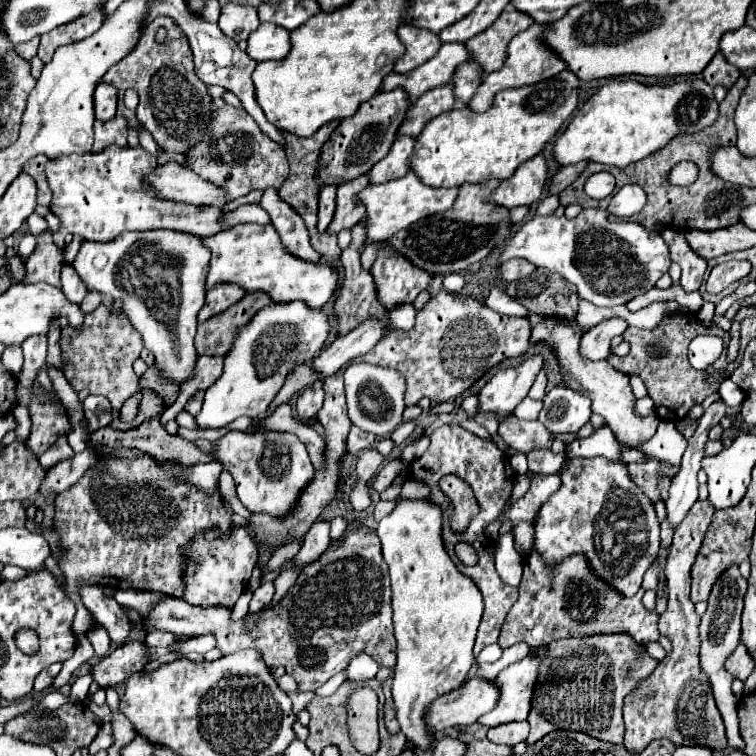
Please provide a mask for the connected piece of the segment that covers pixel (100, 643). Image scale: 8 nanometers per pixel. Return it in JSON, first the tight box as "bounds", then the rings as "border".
{"bounds":[88,619,110,657],"border":[[[94,619],[92,623],[96,623],[96,625],[94,625],[96,629],[92,629],[92,631],[88,633],[88,641],[92,643],[96,655],[98,655],[98,657],[104,657],[104,655],[108,655],[108,649],[110,649],[110,637],[108,637],[108,631],[106,631],[96,619]]]}

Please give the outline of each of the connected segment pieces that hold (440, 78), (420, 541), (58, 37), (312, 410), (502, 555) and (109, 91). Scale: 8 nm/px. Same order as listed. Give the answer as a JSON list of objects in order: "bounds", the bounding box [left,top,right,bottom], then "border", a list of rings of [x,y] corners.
[{"bounds":[380,43,470,101],"border":[[[444,43],[440,47],[440,51],[428,59],[424,65],[416,67],[410,73],[398,75],[398,73],[388,73],[388,77],[384,77],[380,91],[392,91],[396,87],[404,89],[410,101],[416,101],[422,93],[446,85],[452,79],[454,69],[460,63],[466,63],[470,59],[464,43]]]},{"bounds":[378,499,484,749],"border":[[[424,499],[398,501],[396,509],[378,523],[382,555],[392,579],[392,620],[398,657],[392,695],[400,731],[420,749],[431,747],[433,737],[424,719],[428,705],[468,681],[468,671],[476,663],[472,653],[474,639],[484,613],[480,589],[456,569],[444,549],[440,523],[440,507]]]},{"bounds":[38,8,104,63],"border":[[[102,8],[92,11],[90,15],[84,15],[68,25],[62,25],[50,33],[46,33],[40,39],[40,47],[38,47],[38,57],[48,63],[54,55],[54,49],[60,45],[68,45],[74,43],[78,39],[85,39],[94,34],[102,25],[104,13]]]},{"bounds":[296,388,324,420],"border":[[[307,388],[300,393],[296,403],[299,403],[299,418],[301,420],[316,417],[324,401],[324,391],[322,389]]]},{"bounds":[496,533,522,587],"border":[[[504,533],[496,541],[496,571],[508,585],[518,587],[522,579],[522,555],[514,549],[512,533]]]},{"bounds":[94,83,118,119],"border":[[[100,83],[94,93],[94,109],[96,119],[112,119],[116,115],[118,105],[118,89],[110,83]]]}]

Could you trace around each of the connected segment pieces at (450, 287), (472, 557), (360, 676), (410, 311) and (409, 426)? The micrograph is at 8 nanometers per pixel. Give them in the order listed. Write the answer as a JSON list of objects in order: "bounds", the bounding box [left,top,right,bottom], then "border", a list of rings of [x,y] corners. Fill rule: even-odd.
[{"bounds":[443,273,465,293],"border":[[[450,273],[443,280],[444,289],[448,292],[458,293],[465,285],[464,278],[458,273]]]},{"bounds":[454,543,478,565],"border":[[[458,543],[456,547],[454,547],[454,551],[456,551],[456,557],[464,563],[464,565],[476,565],[476,561],[478,561],[478,557],[476,557],[476,551],[468,545],[468,543]]]},{"bounds":[346,655,378,681],"border":[[[358,655],[354,657],[348,667],[346,667],[346,679],[348,681],[366,681],[366,679],[372,679],[378,671],[378,665],[372,657],[368,655]]]},{"bounds":[388,305,416,331],"border":[[[400,305],[398,309],[388,311],[388,319],[398,329],[404,329],[404,331],[412,329],[414,327],[414,319],[416,319],[416,309],[412,305]]]},{"bounds":[390,421,416,445],"border":[[[408,421],[408,423],[404,423],[404,425],[400,425],[392,435],[390,435],[390,439],[392,439],[392,443],[394,445],[400,445],[400,443],[404,443],[412,433],[414,433],[414,429],[416,429],[416,423],[414,421]]]}]

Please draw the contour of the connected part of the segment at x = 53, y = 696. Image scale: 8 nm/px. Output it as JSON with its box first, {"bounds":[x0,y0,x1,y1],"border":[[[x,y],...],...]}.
{"bounds":[37,691,69,711],"border":[[[57,691],[49,692],[42,701],[37,705],[38,709],[48,709],[48,711],[54,711],[54,709],[60,708],[62,705],[67,704],[69,701],[68,696],[61,694]]]}

